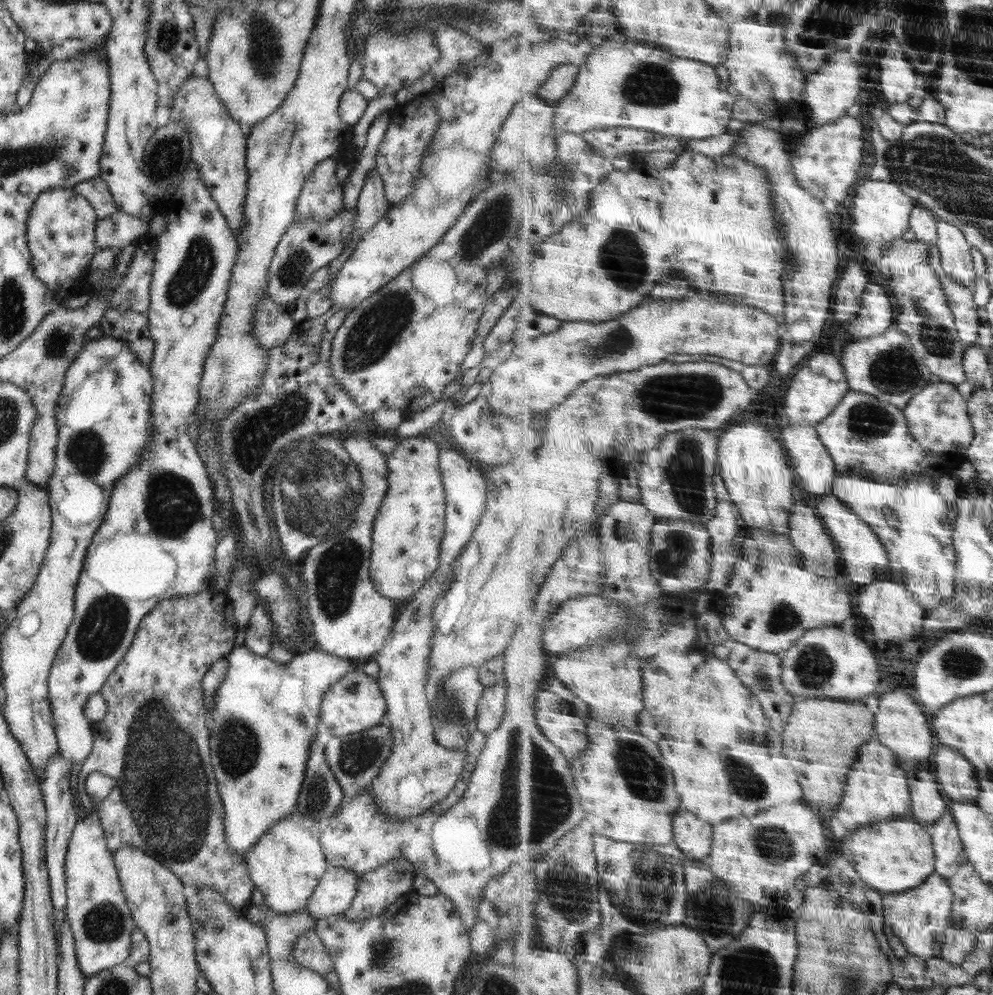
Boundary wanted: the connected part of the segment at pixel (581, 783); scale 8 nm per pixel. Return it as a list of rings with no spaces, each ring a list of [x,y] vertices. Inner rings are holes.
[[[590,720],[590,746],[582,758],[574,759],[574,778],[594,832],[620,842],[670,844],[675,841],[675,818],[682,806],[675,773],[660,752],[657,742],[632,728],[616,728],[601,720]]]

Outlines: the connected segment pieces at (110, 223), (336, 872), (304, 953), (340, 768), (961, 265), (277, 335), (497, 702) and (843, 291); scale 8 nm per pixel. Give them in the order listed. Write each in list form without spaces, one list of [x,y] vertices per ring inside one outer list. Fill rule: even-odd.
[[[116,211],[96,221],[94,242],[96,248],[117,248],[128,246],[138,237],[149,233],[151,218],[138,218],[122,211]]]
[[[328,866],[307,902],[305,911],[314,920],[343,914],[357,893],[358,874],[338,866]]]
[[[314,928],[297,940],[293,948],[293,957],[298,966],[318,972],[324,978],[328,972],[334,970],[334,961]]]
[[[384,723],[372,728],[350,733],[347,737],[333,736],[325,744],[326,764],[337,778],[343,793],[349,797],[356,796],[362,789],[371,786],[373,778],[378,776],[380,768],[389,759],[393,749],[391,726]]]
[[[939,218],[939,241],[943,266],[956,281],[966,286],[975,286],[977,270],[973,257],[974,246],[965,231],[944,218]]]
[[[268,290],[264,292],[254,313],[253,335],[258,339],[259,345],[271,349],[284,344],[296,331],[297,323],[291,317],[292,312],[282,310],[281,306],[271,300]]]
[[[505,679],[492,686],[485,687],[477,704],[477,729],[484,734],[490,734],[500,723],[505,709],[507,682]]]
[[[850,262],[839,279],[838,304],[836,304],[836,316],[838,324],[847,324],[859,318],[859,312],[863,307],[863,299],[866,289],[870,284],[868,272],[862,268],[860,262]]]

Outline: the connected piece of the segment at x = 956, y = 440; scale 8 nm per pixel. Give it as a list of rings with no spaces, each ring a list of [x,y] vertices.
[[[941,380],[930,383],[920,394],[917,394],[905,408],[906,416],[913,435],[927,449],[941,455],[951,456],[954,453],[965,455],[977,437],[973,418],[970,416],[969,399],[960,394],[958,385]]]

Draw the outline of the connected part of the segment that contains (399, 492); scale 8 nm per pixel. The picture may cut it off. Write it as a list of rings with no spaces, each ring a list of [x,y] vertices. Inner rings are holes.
[[[419,434],[402,439],[394,447],[393,452],[387,454],[386,498],[382,500],[382,506],[374,518],[369,577],[374,588],[391,600],[414,596],[440,566],[440,543],[446,530],[445,492],[439,469],[440,452],[434,439]]]

